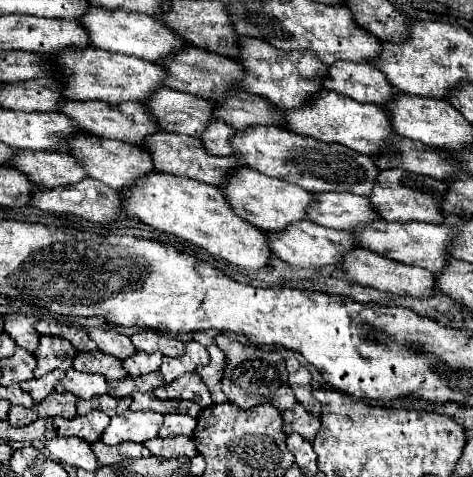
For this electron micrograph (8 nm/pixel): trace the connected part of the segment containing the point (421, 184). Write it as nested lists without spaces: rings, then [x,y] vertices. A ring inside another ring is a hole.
[[[385,169],[375,179],[375,187],[369,195],[369,203],[379,213],[379,217],[387,221],[441,223],[443,213],[439,211],[439,197],[443,197],[443,183],[439,179],[407,173],[403,169]]]

